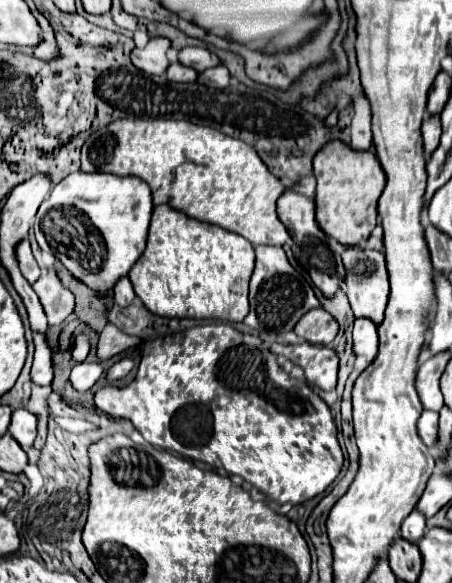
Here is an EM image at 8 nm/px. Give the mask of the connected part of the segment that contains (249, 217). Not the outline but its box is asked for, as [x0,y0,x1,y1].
[82,120,290,246]

